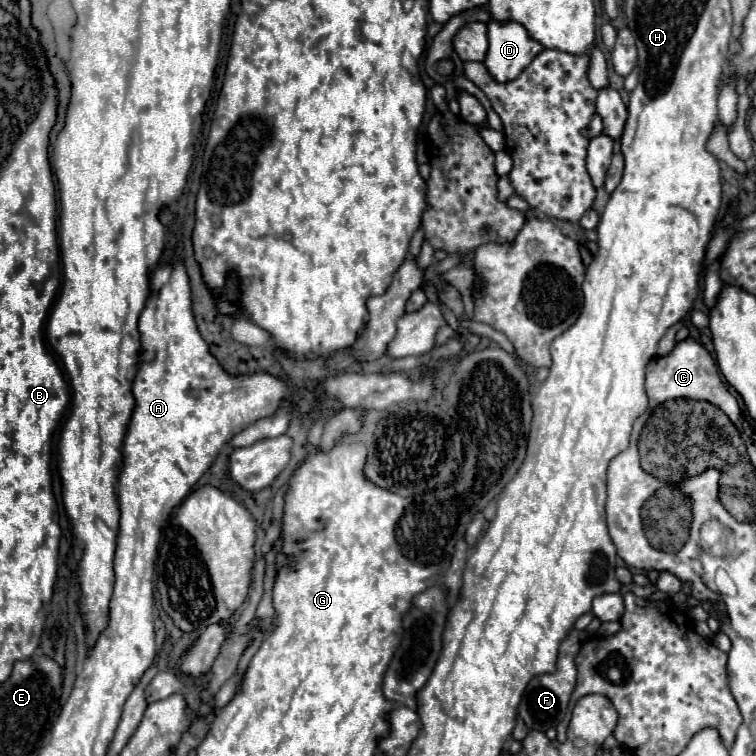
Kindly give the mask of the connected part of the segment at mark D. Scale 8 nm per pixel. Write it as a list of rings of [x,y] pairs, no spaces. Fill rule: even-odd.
[[[493,20],[489,22],[489,52],[483,64],[497,82],[509,82],[517,78],[541,50],[543,46],[527,36],[523,24],[515,24],[513,20],[499,24]]]

